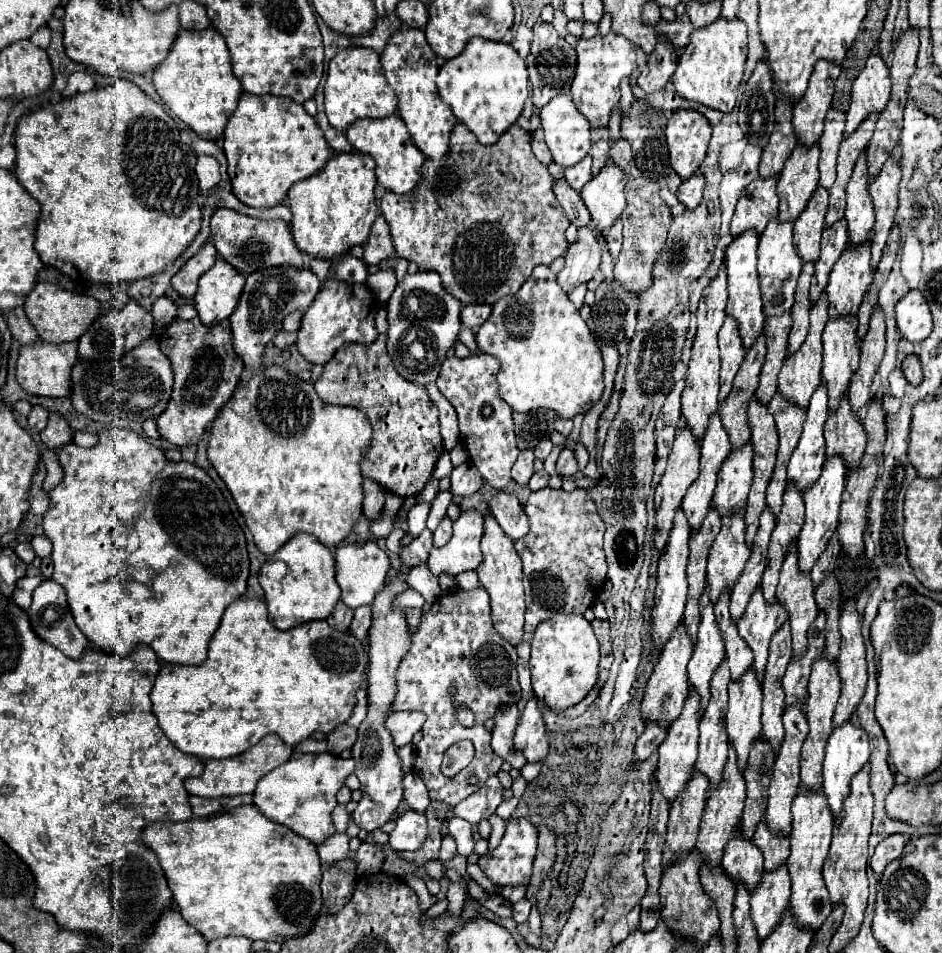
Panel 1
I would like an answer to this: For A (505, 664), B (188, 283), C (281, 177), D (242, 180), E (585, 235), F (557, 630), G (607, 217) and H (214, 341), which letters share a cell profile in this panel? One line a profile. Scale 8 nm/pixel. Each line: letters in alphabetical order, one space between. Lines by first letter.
A
B
C D
E
F
G
H

